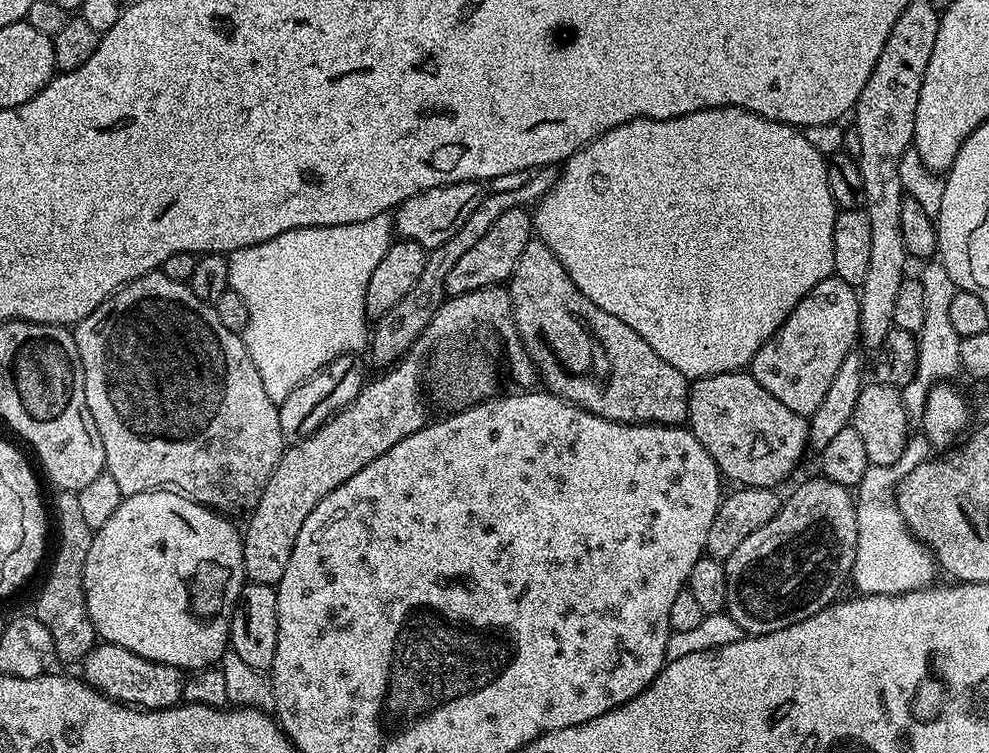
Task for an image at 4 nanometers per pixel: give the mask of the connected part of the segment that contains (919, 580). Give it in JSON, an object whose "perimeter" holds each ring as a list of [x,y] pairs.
{"perimeter":[[[923,431],[911,433],[906,450],[902,450],[902,458],[890,466],[871,465],[866,474],[862,474],[862,482],[858,485],[856,501],[856,517],[858,518],[858,550],[854,554],[854,566],[850,584],[856,587],[857,593],[866,596],[897,596],[903,592],[913,592],[919,588],[927,588],[938,573],[936,557],[928,548],[912,535],[906,526],[902,514],[894,503],[896,485],[914,466],[929,459],[930,445],[924,439]]]}

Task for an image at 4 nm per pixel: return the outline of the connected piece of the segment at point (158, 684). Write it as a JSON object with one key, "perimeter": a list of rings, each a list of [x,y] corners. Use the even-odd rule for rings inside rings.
{"perimeter":[[[97,643],[84,656],[82,667],[84,683],[109,696],[111,700],[118,700],[134,708],[172,708],[184,700],[185,669],[147,660],[117,644]]]}

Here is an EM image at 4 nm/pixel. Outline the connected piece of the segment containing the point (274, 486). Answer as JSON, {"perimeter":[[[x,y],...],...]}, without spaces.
{"perimeter":[[[491,284],[485,288],[479,288],[478,290],[470,290],[461,296],[448,296],[444,303],[441,304],[440,309],[438,309],[438,311],[434,314],[432,321],[430,321],[430,323],[426,326],[424,333],[421,334],[416,340],[416,344],[412,347],[411,352],[408,352],[405,356],[401,356],[400,359],[397,360],[395,364],[391,365],[391,367],[387,370],[376,374],[380,376],[374,377],[373,380],[371,377],[371,379],[365,383],[365,386],[361,392],[352,399],[352,402],[347,404],[342,411],[335,412],[335,414],[332,415],[330,419],[313,434],[313,436],[308,436],[305,440],[298,440],[289,443],[287,447],[285,447],[284,452],[280,456],[280,460],[274,466],[274,470],[270,474],[270,482],[266,482],[266,490],[262,490],[262,498],[258,498],[258,506],[247,517],[248,529],[245,527],[242,532],[242,539],[244,541],[244,574],[245,577],[251,581],[251,583],[271,584],[273,586],[279,584],[282,574],[286,574],[286,565],[290,562],[290,554],[294,554],[294,542],[298,542],[298,530],[302,530],[302,522],[306,522],[306,518],[310,518],[310,514],[314,510],[314,506],[318,506],[318,502],[322,502],[322,498],[326,498],[326,494],[330,494],[338,486],[342,486],[342,482],[346,482],[346,478],[354,478],[354,474],[358,474],[358,470],[362,470],[362,466],[366,466],[370,462],[374,462],[374,458],[378,458],[378,454],[386,454],[386,450],[390,450],[390,446],[398,446],[398,442],[402,442],[402,438],[410,438],[410,434],[414,434],[418,431],[418,429],[424,427],[426,423],[426,417],[424,417],[424,392],[426,396],[426,388],[425,385],[424,388],[420,385],[420,375],[424,372],[424,364],[420,361],[420,355],[422,355],[423,352],[435,342],[435,340],[448,340],[451,336],[470,335],[476,328],[476,320],[480,320],[481,326],[484,327],[486,331],[497,332],[497,334],[504,339],[504,352],[508,355],[508,368],[512,371],[512,380],[514,383],[520,384],[516,386],[519,386],[521,389],[528,390],[537,383],[538,377],[536,374],[536,368],[532,364],[532,359],[530,359],[526,354],[526,350],[520,341],[519,334],[516,333],[516,323],[512,317],[512,299],[510,298],[507,287],[499,284]]]}

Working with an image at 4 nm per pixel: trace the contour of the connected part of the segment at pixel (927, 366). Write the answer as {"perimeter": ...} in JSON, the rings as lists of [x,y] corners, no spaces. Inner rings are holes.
{"perimeter":[[[932,260],[923,265],[922,274],[918,279],[923,288],[923,302],[926,306],[925,321],[922,330],[918,333],[917,344],[919,346],[918,370],[915,378],[901,389],[903,404],[906,406],[909,425],[919,427],[923,423],[926,408],[926,398],[937,384],[951,381],[954,374],[958,374],[959,342],[961,336],[951,325],[950,303],[957,292],[957,287],[950,274],[947,274],[944,264],[938,260]]]}

